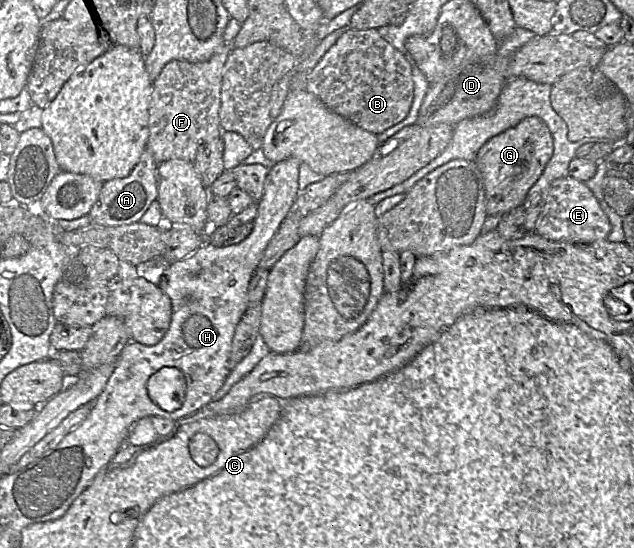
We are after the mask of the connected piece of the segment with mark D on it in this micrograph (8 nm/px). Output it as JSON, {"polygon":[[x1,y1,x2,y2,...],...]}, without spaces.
{"polygon":[[549,33,535,36,508,56,495,54,482,57,470,64,461,65,444,78,429,84,415,123,427,127,440,123,454,126,463,119,489,112,495,106,505,84,512,78,523,77,552,85,561,76,576,68,597,68,605,51,606,48,588,46,568,34]]}

